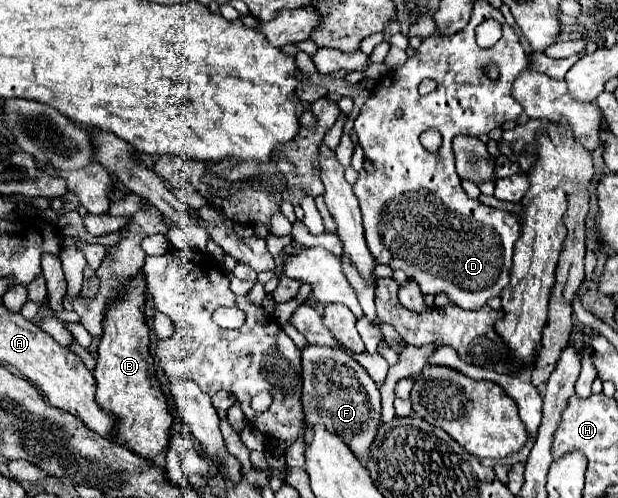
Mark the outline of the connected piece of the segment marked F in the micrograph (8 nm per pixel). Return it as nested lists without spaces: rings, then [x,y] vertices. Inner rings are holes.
[[[308,345],[302,351],[302,405],[306,415],[306,433],[304,443],[312,441],[312,425],[316,421],[324,421],[324,427],[330,433],[336,433],[360,459],[362,465],[368,461],[368,449],[372,441],[376,439],[376,433],[380,429],[380,391],[372,377],[368,377],[368,371],[346,351],[340,351],[338,347],[326,347],[326,345]]]

